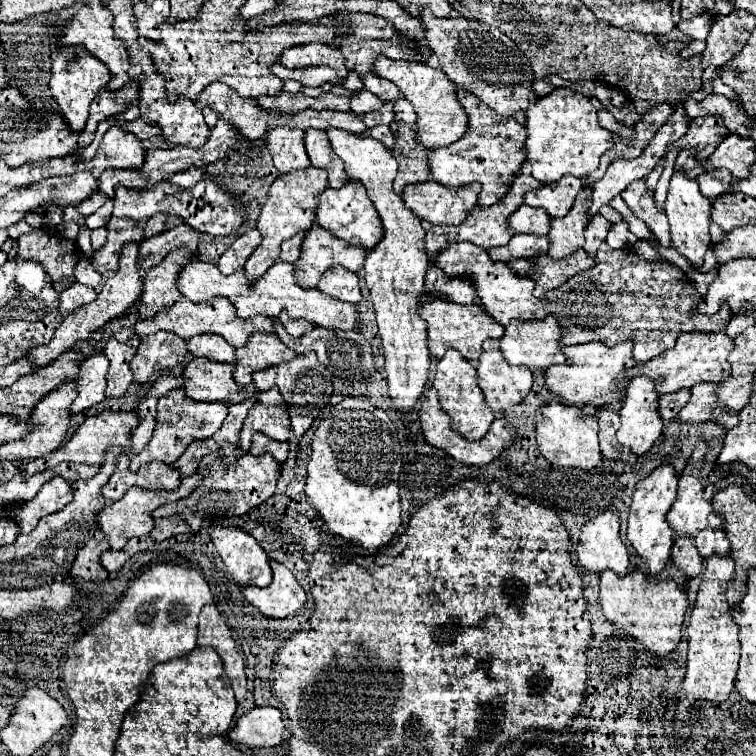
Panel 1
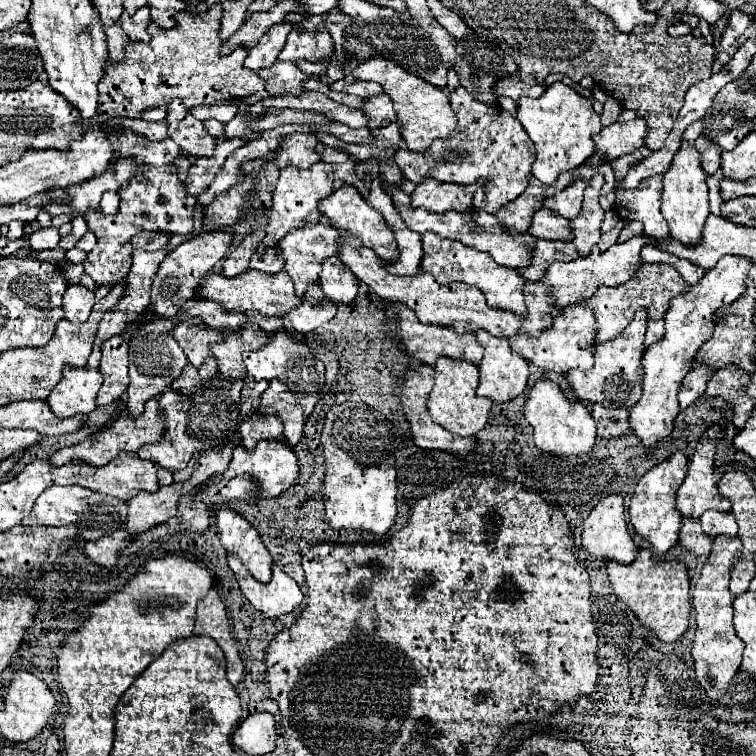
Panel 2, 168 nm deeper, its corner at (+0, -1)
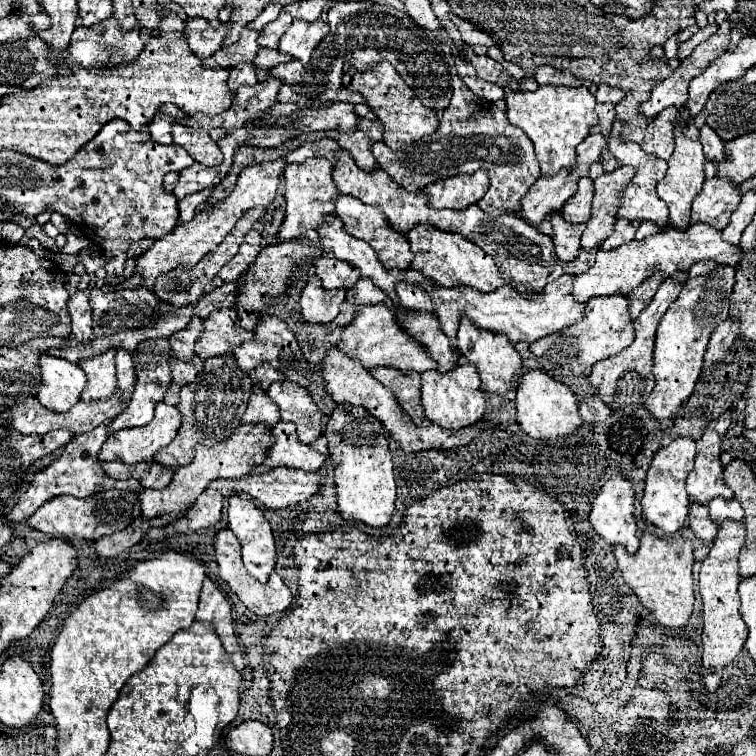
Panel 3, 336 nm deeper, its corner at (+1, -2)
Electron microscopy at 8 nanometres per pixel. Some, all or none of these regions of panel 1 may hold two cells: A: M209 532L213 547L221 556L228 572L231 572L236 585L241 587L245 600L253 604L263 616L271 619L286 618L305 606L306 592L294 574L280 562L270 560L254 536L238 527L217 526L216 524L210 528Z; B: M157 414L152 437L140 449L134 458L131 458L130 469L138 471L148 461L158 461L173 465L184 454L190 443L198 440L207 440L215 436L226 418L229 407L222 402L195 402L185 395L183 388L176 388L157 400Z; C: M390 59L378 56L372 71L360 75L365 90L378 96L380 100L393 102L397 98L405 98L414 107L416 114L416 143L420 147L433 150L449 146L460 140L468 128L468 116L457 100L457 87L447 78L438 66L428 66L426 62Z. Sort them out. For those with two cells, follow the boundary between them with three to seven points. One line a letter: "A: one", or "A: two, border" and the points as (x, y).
A: two, border (270, 560), (272, 576), (269, 584), (265, 586), (250, 584), (241, 587)
B: one
C: two, border (371, 71), (384, 79), (389, 79), (402, 95)

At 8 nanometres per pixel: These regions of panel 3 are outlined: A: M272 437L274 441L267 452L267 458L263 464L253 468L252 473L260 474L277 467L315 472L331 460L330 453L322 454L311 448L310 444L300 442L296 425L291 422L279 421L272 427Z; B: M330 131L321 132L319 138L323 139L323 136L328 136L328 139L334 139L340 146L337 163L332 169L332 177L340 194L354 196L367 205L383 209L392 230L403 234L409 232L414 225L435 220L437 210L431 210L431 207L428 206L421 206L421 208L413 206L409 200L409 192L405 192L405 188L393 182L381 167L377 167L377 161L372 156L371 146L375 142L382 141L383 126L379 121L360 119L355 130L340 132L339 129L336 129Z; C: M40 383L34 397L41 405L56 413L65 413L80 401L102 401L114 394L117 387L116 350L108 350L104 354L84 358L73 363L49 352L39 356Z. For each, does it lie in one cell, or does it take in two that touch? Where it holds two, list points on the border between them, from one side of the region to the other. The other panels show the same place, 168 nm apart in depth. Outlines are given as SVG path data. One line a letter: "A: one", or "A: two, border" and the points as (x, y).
A: one
B: two, border (340, 149), (344, 149), (360, 167), (367, 171), (377, 167)
C: two, border (76, 363), (86, 376), (86, 384), (80, 393), (80, 400)

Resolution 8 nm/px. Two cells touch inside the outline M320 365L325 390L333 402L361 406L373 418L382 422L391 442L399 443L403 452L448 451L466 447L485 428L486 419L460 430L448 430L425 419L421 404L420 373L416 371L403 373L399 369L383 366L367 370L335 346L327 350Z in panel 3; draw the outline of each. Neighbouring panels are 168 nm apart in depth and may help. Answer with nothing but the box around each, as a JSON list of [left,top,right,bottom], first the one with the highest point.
[[320,346,486,452],[369,366,425,424]]

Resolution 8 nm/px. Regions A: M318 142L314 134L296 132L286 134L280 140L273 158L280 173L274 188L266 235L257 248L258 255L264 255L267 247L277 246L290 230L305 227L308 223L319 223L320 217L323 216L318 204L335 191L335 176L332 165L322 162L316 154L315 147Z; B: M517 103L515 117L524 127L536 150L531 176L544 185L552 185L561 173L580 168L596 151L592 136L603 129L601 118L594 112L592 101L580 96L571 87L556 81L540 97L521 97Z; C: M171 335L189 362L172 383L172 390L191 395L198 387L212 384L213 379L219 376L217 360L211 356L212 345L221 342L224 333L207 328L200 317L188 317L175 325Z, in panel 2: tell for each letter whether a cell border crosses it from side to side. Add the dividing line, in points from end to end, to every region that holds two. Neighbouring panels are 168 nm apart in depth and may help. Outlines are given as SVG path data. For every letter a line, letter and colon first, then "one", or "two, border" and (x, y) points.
A: two, border (320, 160), (313, 162), (308, 167), (302, 168), (290, 165), (280, 170)
B: one
C: two, border (211, 356), (200, 366), (191, 364), (189, 361)

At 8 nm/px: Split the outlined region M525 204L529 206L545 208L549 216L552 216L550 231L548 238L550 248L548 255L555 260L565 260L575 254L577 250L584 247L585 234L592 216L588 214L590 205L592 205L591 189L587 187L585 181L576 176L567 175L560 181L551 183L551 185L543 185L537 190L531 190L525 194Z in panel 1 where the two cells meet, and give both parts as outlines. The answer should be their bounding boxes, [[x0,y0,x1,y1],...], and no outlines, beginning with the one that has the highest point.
[[525,175,586,219],[548,189,592,260]]

